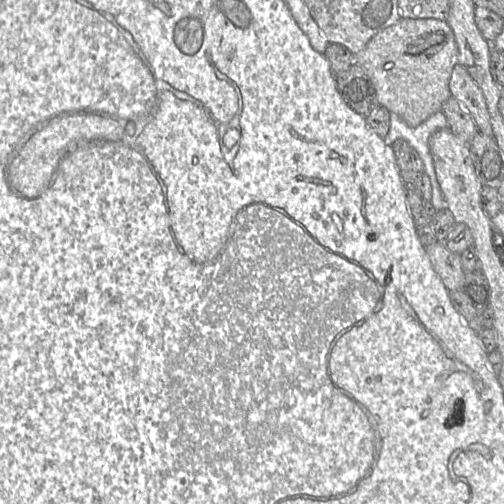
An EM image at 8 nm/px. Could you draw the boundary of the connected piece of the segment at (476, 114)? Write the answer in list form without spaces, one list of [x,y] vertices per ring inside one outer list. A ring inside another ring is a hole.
[[[458,63],[453,67],[449,90],[451,96],[471,115],[479,132],[494,135],[483,92],[467,70]]]

